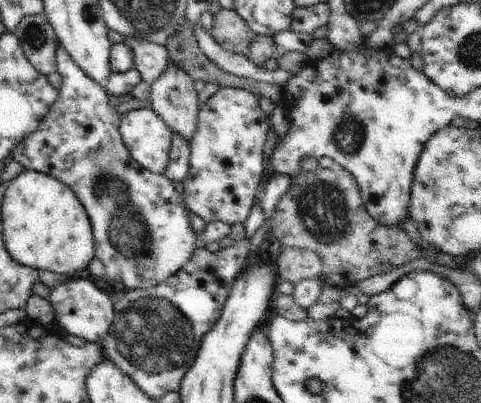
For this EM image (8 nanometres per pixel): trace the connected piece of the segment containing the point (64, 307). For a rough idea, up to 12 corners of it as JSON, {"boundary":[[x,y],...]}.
{"boundary":[[78,276],[52,290],[60,332],[102,345],[112,301]]}

